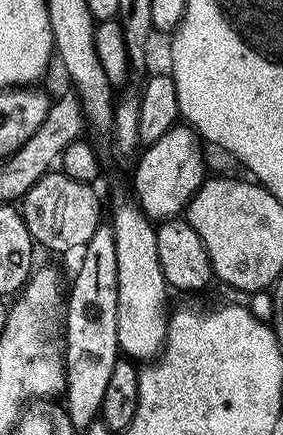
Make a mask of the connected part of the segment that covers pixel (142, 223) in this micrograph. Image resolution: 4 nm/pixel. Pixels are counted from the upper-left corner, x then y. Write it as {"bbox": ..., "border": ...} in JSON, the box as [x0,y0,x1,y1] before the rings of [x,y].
{"bbox":[110,203,170,362],"border":[[[129,203],[113,210],[111,215],[110,224],[117,245],[117,335],[119,352],[125,358],[135,359],[137,362],[144,360],[144,362],[147,362],[149,359],[155,358],[163,350],[164,342],[168,336],[170,309],[167,309],[164,304],[168,301],[170,286],[167,279],[162,275],[162,267],[158,259],[156,229],[153,222],[145,217],[144,210],[140,208],[139,204]]]}

